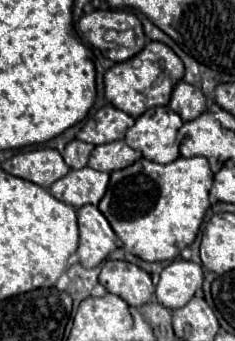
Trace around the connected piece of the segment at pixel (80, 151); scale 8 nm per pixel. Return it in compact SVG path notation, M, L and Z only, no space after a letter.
M72 139L72 141L66 145L62 157L64 157L64 161L66 161L68 167L72 167L72 169L82 169L82 167L88 165L88 157L90 157L90 151L92 151L92 149L94 149L92 143L84 143L84 141Z

